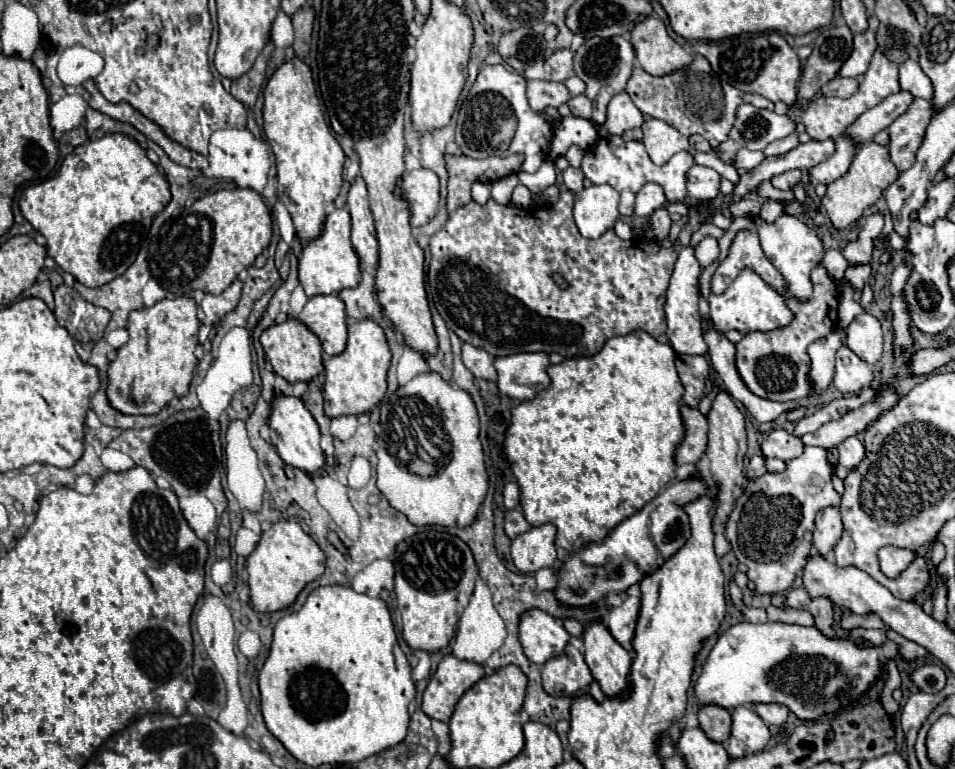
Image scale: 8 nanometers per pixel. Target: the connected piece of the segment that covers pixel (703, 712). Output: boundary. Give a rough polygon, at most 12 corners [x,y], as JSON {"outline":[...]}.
{"outline":[[716,705],[700,707],[700,729],[716,743],[730,737],[732,719]]}

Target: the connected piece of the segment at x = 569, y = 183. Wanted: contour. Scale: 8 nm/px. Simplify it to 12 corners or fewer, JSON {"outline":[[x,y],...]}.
{"outline":[[568,167],[562,173],[572,193],[582,191],[582,169]]}

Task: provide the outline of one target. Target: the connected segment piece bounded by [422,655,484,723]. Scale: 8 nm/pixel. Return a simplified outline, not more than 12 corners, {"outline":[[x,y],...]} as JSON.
{"outline":[[442,657],[422,697],[430,719],[448,723],[484,667]]}

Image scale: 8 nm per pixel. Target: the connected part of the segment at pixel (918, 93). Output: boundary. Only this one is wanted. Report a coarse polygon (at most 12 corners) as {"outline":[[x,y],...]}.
{"outline":[[918,57],[900,65],[900,87],[930,101],[934,87]]}

